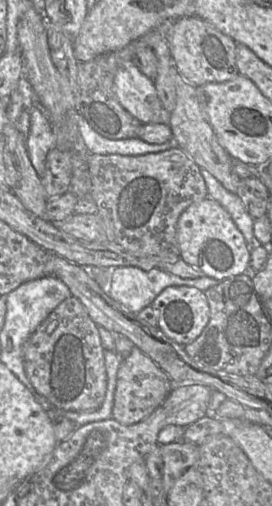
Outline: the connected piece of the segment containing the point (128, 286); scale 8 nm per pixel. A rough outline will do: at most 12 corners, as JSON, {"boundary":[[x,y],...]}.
{"boundary":[[161,269],[111,270],[108,295],[138,314],[169,286],[205,292],[218,282]]}

